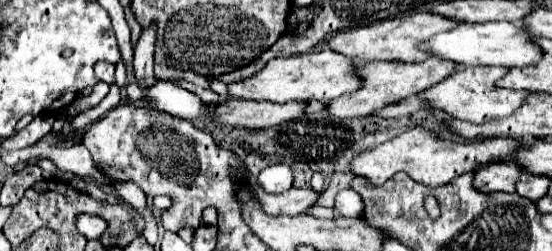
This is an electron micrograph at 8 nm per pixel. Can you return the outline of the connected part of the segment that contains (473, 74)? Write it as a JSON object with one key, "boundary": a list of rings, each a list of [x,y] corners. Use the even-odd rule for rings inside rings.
{"boundary":[[[467,66],[459,68],[447,80],[435,84],[431,90],[425,90],[421,96],[431,104],[433,110],[443,110],[453,118],[467,120],[473,124],[485,124],[491,120],[507,118],[517,112],[527,98],[531,96],[527,90],[505,90],[497,86],[497,80],[503,78],[509,68],[503,66]]]}

